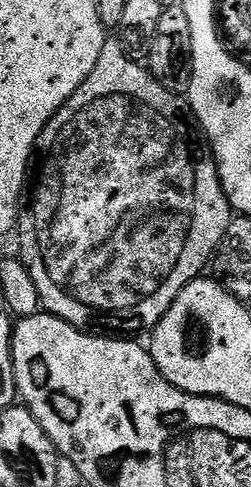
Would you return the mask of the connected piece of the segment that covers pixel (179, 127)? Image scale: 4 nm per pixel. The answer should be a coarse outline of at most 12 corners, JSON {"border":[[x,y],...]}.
{"border":[[121,42],[38,139],[41,306],[153,329],[232,218],[183,96]]}

